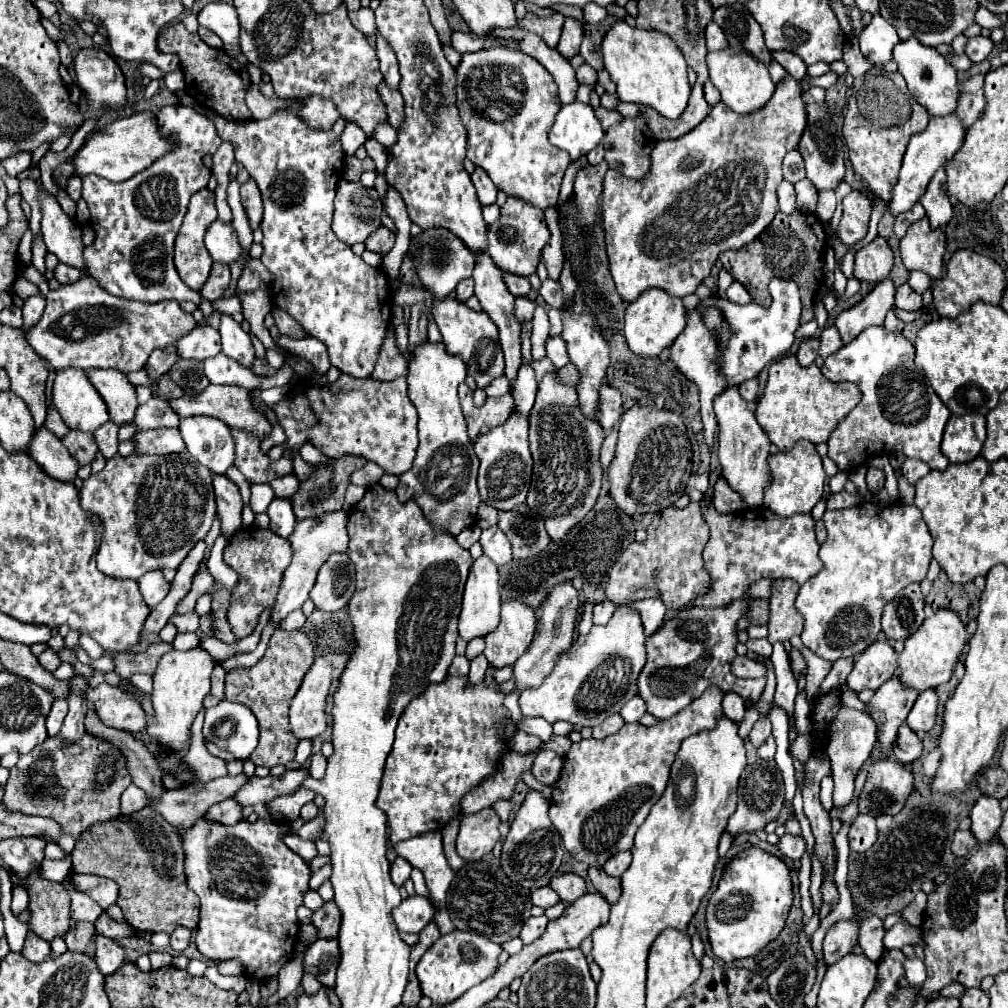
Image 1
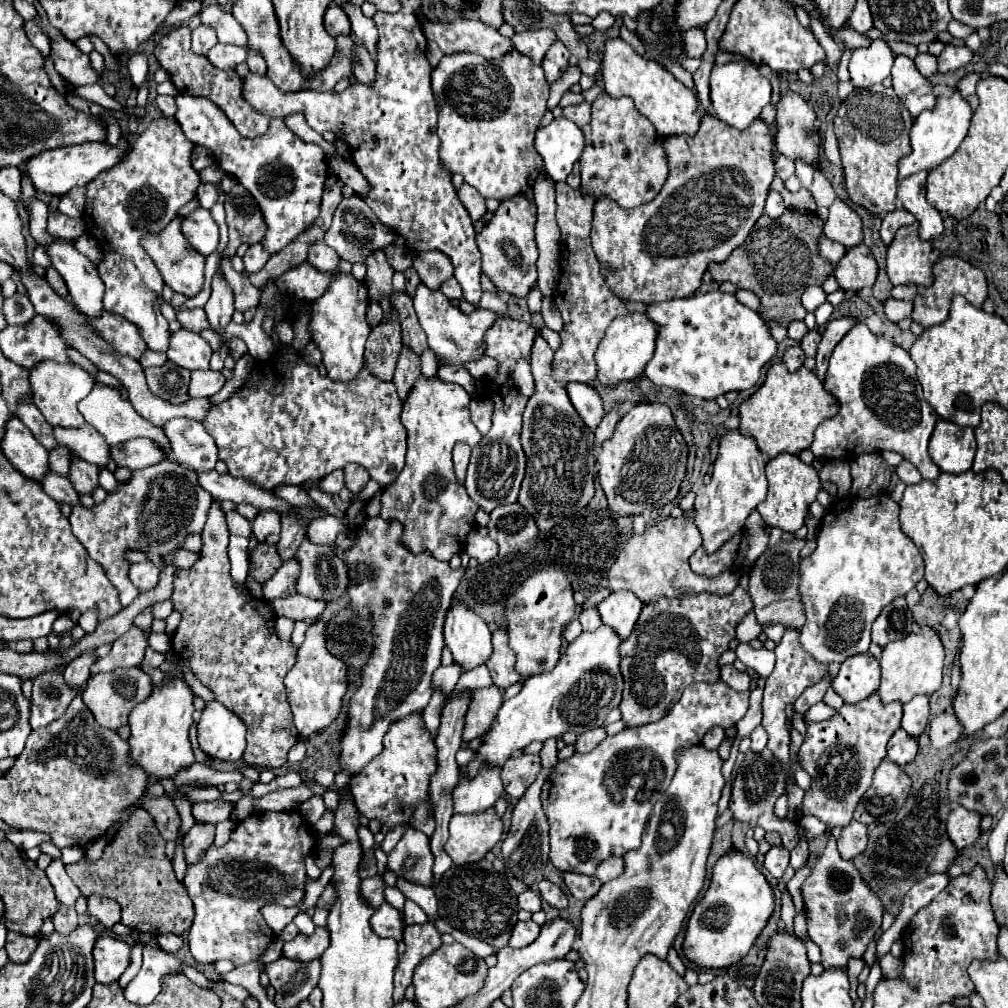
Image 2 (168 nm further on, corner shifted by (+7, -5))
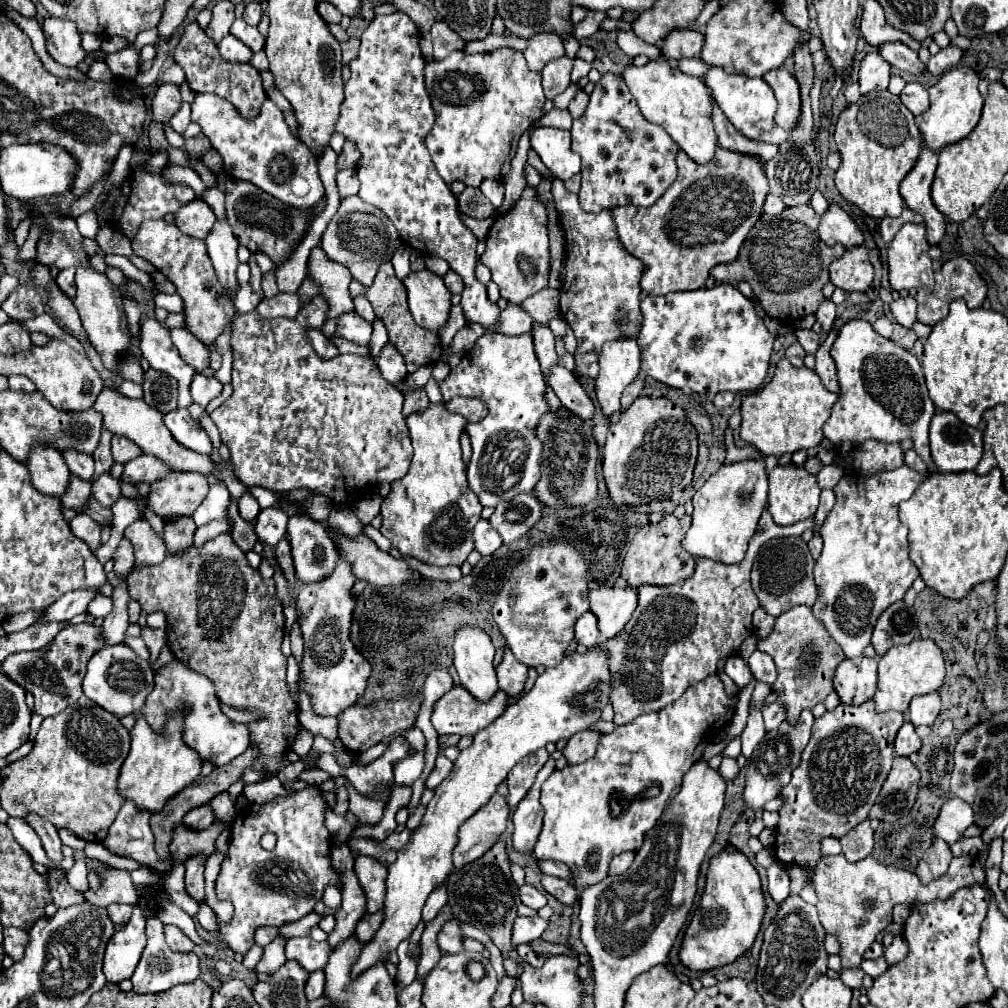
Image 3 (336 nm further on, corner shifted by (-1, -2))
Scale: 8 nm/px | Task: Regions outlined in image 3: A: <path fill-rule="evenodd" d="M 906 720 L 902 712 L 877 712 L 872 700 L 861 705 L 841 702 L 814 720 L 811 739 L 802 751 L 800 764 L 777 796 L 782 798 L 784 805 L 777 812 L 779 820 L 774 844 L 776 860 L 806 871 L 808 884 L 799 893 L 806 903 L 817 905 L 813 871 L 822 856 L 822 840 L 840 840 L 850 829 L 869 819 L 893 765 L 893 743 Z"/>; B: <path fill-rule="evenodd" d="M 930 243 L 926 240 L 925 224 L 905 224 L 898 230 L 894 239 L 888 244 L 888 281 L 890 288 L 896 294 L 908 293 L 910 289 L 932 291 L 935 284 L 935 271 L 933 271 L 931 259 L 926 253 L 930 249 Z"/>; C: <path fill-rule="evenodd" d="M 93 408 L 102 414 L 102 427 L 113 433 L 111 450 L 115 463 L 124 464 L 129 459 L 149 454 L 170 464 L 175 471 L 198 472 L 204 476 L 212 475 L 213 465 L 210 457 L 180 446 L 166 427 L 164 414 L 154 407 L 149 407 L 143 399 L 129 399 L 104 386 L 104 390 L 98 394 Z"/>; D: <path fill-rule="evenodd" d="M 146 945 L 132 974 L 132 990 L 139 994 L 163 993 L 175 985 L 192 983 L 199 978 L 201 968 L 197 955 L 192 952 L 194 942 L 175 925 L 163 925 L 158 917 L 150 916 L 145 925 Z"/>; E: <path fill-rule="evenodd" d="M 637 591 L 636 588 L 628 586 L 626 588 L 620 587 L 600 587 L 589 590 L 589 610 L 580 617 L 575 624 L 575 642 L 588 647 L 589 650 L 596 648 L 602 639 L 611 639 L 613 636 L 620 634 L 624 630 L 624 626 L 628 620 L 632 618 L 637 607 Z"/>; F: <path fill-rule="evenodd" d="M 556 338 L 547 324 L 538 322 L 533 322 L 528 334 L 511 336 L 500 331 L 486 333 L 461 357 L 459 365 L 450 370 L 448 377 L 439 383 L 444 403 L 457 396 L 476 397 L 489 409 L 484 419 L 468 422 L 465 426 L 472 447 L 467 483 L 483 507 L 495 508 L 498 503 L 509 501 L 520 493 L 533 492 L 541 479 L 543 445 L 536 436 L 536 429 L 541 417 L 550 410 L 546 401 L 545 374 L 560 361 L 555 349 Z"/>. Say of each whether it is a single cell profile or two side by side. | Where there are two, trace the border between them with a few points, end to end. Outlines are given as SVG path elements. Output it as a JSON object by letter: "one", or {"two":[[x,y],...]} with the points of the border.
{"A":"one","B":"one","C":{"two":[[113,435],[117,434],[131,440],[143,453]]},"D":{"two":[[164,926],[164,940],[173,950],[191,952]]},"E":{"two":[[589,609],[595,616],[597,630],[602,638]]},"F":{"two":[[531,332],[533,350],[539,367],[544,374]]}}

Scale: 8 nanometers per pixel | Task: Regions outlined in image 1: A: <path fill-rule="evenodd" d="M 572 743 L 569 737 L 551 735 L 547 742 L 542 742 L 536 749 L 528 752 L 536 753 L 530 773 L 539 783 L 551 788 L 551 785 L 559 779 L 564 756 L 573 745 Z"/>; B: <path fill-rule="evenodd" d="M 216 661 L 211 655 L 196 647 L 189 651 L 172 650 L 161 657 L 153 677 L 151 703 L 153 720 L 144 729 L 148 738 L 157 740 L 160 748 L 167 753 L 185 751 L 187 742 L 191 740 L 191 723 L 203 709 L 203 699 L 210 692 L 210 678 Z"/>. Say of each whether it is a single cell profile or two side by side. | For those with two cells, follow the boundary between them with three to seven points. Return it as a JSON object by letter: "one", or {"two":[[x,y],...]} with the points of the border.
{"A":{"two":[[535,752],[542,748],[551,749],[563,756]]},"B":"one"}

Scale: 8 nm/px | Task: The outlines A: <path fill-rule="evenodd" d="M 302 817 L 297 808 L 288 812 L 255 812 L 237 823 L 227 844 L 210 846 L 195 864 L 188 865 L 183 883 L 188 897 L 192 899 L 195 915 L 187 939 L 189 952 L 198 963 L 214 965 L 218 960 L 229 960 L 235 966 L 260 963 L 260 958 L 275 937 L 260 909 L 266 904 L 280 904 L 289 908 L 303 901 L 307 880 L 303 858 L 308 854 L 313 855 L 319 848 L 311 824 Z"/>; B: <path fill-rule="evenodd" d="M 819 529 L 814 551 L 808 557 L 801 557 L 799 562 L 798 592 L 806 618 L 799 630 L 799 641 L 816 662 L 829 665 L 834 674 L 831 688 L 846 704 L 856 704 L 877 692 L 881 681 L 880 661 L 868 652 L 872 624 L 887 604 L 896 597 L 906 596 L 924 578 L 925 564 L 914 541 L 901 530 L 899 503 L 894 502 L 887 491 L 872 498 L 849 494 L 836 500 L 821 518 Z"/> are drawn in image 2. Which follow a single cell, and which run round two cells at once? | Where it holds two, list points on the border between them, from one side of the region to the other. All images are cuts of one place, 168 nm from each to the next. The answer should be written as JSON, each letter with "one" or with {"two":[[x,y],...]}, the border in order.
{"A":"one","B":{"two":[[867,652],[850,655],[834,674]]}}

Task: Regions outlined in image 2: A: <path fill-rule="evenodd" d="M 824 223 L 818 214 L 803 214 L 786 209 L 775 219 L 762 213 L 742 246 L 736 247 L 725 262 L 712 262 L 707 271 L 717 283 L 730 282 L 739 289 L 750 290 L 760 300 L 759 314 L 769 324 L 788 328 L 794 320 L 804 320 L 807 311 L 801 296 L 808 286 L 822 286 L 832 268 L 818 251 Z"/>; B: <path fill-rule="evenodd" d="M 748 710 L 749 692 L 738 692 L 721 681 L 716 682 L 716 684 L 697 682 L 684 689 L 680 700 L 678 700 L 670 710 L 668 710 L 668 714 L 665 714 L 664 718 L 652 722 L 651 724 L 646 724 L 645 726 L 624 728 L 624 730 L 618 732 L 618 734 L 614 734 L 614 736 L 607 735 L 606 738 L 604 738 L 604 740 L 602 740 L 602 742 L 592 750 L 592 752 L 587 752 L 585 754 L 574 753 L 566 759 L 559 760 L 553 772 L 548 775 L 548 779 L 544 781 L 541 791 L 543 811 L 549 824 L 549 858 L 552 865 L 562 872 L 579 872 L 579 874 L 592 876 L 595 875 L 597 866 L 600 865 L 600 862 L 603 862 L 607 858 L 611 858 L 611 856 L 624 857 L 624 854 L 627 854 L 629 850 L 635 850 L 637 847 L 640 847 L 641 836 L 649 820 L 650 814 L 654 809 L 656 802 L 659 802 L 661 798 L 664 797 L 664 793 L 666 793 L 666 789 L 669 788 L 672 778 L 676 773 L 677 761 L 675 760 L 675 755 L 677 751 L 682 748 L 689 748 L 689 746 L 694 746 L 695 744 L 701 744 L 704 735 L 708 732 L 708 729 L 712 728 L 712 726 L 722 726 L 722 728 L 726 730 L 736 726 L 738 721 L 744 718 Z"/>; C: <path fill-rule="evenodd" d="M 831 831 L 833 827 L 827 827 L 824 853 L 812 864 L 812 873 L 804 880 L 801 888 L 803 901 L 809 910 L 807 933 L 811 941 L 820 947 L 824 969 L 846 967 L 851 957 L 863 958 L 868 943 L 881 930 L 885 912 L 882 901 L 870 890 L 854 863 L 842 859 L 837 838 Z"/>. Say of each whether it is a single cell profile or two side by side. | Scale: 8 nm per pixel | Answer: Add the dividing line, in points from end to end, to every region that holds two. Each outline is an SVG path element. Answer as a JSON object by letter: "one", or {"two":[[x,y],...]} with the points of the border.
{"A":"one","B":"one","C":"one"}

